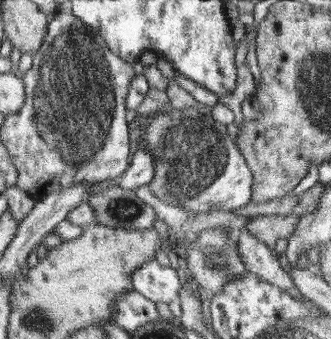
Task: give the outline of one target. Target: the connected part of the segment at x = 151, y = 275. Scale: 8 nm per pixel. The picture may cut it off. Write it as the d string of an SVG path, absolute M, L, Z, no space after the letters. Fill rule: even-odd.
M152 259L134 271L136 291L156 302L174 302L182 296L182 280L178 270Z

